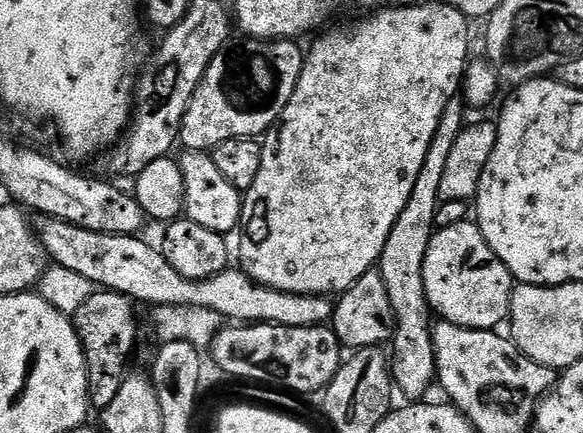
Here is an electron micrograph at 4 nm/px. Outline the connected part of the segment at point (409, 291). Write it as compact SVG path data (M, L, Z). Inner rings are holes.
M451 100L448 108L444 108L444 116L440 116L440 125L436 127L436 136L432 136L428 156L424 156L424 168L420 168L420 176L416 176L412 196L408 196L408 204L404 204L404 212L400 212L396 224L392 224L382 257L376 263L376 269L384 280L384 288L388 288L388 300L392 300L392 312L398 318L392 343L392 381L410 400L425 399L426 389L435 385L438 373L432 314L424 292L424 256L428 256L428 244L436 229L434 221L438 218L440 207L440 180L444 177L444 167L456 144L456 136L460 136L462 131L462 117L466 112L467 107L458 100Z

